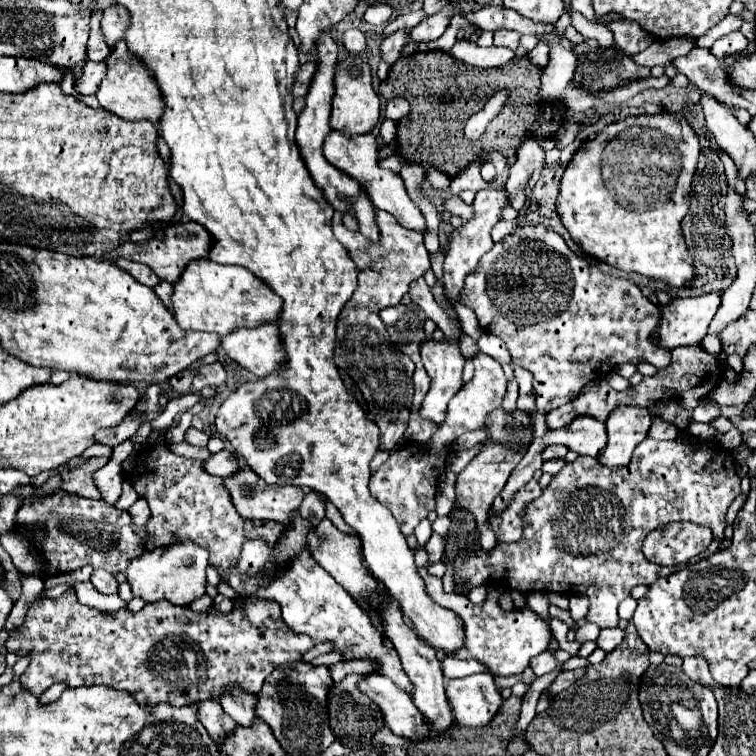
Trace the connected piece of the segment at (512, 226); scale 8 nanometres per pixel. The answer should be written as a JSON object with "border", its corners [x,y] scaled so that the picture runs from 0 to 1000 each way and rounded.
{"border":[[[663,291],[652,302],[652,317],[663,320],[668,312],[681,310],[681,304],[687,304],[687,294],[684,291]]]}

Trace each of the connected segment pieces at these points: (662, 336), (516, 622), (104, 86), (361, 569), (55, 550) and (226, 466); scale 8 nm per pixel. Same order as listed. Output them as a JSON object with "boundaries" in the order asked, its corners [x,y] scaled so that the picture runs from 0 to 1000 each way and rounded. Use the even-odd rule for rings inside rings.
{"boundaries":[[[[951,386],[930,389],[922,394],[890,394],[874,407],[874,423],[864,442],[866,458],[888,463],[893,458],[927,455],[951,402]]],[[[554,751],[552,754],[554,762],[562,770],[565,786],[583,799],[586,804],[594,804],[599,810],[604,810],[612,823],[615,823],[615,857],[620,860],[623,870],[634,873],[644,889],[649,889],[652,894],[679,894],[679,892],[689,892],[697,881],[700,873],[705,868],[710,868],[713,862],[724,860],[724,852],[729,847],[729,831],[726,825],[710,815],[705,807],[700,804],[681,804],[681,807],[665,807],[660,802],[660,786],[663,778],[660,775],[644,775],[644,791],[636,799],[626,799],[618,788],[610,786],[589,786],[583,778],[583,765],[570,762],[565,757],[565,751]]],[[[157,53],[149,61],[144,74],[139,77],[139,87],[142,87],[142,95],[128,119],[131,138],[163,159],[197,159],[197,161],[208,164],[208,159],[216,148],[216,135],[213,135],[213,124],[208,119],[208,108],[197,101],[197,95],[189,90],[189,85],[168,69],[165,53]]],[[[427,685],[419,696],[411,698],[411,704],[406,706],[406,725],[411,725],[414,738],[467,788],[480,788],[483,794],[488,794],[488,786],[499,780],[499,767],[485,757],[480,738],[478,738],[478,720],[475,712],[470,709],[459,709],[454,704],[448,704],[438,688]]],[[[28,640],[12,653],[28,656],[28,669],[20,677],[20,696],[41,704],[41,717],[52,735],[62,738],[62,746],[78,757],[94,757],[120,746],[123,751],[155,759],[163,757],[176,738],[184,738],[192,730],[189,717],[194,701],[179,696],[165,675],[160,677],[139,664],[91,653],[83,646],[60,653],[44,640]]],[[[292,595],[287,601],[282,601],[274,611],[271,611],[271,622],[276,622],[276,627],[282,630],[290,630],[290,632],[303,632],[306,627],[311,627],[311,622],[319,622],[316,616],[316,608],[311,601],[300,598],[300,595]]]]}

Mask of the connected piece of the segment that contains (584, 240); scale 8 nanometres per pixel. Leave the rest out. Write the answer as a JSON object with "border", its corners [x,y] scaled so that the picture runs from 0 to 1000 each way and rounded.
{"border":[[[874,148],[874,151],[851,151],[851,153],[829,153],[829,159],[819,159],[806,164],[798,175],[790,177],[787,185],[782,185],[774,196],[769,196],[758,212],[753,214],[753,220],[747,222],[747,230],[742,235],[742,249],[739,249],[739,259],[737,259],[737,280],[739,288],[745,294],[745,299],[753,304],[755,315],[761,323],[766,323],[779,339],[803,347],[819,357],[827,360],[845,360],[853,362],[858,368],[869,368],[869,370],[880,370],[888,378],[909,378],[911,370],[919,362],[917,347],[914,347],[914,336],[909,331],[906,315],[901,310],[901,291],[906,288],[909,278],[911,278],[911,254],[914,254],[914,238],[917,230],[922,225],[922,206],[925,206],[925,183],[919,177],[919,172],[911,167],[911,161],[906,159],[906,153],[901,148],[896,151],[885,151],[885,148]]]}

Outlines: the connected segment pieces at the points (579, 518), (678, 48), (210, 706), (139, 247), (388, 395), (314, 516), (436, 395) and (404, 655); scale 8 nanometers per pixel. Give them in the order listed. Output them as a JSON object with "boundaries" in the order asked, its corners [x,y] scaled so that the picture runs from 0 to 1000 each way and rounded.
{"boundaries":[[[[853,579],[843,590],[843,603],[829,616],[803,619],[790,606],[766,603],[761,611],[750,611],[747,619],[731,630],[729,640],[718,646],[718,653],[697,669],[694,680],[694,704],[681,720],[657,720],[649,733],[636,730],[631,725],[612,741],[615,733],[615,712],[618,704],[628,698],[628,685],[620,677],[597,680],[597,701],[604,698],[604,688],[610,688],[610,717],[607,717],[607,738],[602,741],[602,770],[618,770],[620,778],[634,772],[665,772],[671,778],[687,778],[692,786],[700,783],[739,783],[747,788],[776,788],[779,810],[776,823],[787,823],[792,831],[813,831],[819,825],[816,802],[835,786],[835,780],[845,772],[864,772],[866,767],[885,762],[893,757],[890,751],[872,749],[858,743],[851,735],[848,720],[853,709],[882,690],[890,688],[911,688],[927,696],[938,696],[943,701],[946,730],[951,717],[956,714],[959,701],[959,677],[964,667],[978,656],[978,627],[975,608],[967,595],[959,595],[951,582],[927,582],[919,585],[869,585],[864,579]]],[[[901,50],[901,53],[866,53],[856,66],[840,71],[840,79],[848,87],[864,90],[866,85],[885,85],[896,74],[906,74],[919,61],[917,53]]],[[[274,923],[274,929],[263,929],[261,939],[263,939],[263,955],[269,955],[276,974],[287,984],[292,981],[292,976],[298,971],[306,971],[308,963],[313,960],[313,955],[295,942],[290,926],[284,926],[284,923]]],[[[239,291],[229,299],[221,299],[221,302],[213,302],[208,304],[208,310],[194,320],[194,323],[176,323],[176,320],[165,320],[160,323],[155,331],[149,333],[142,333],[136,336],[136,344],[152,344],[152,341],[165,341],[165,344],[176,344],[176,331],[179,331],[179,344],[197,352],[208,365],[210,370],[218,370],[218,373],[234,373],[242,354],[258,344],[258,341],[274,341],[274,333],[276,333],[276,325],[279,325],[279,315],[276,315],[276,307],[263,299],[261,294],[253,294],[253,291]]],[[[496,275],[499,283],[499,294],[501,294],[501,320],[485,320],[485,323],[462,323],[462,328],[467,328],[470,339],[467,347],[472,349],[472,360],[475,360],[475,373],[472,381],[464,392],[464,397],[456,402],[448,426],[446,426],[446,458],[443,458],[443,481],[446,487],[456,489],[472,508],[475,516],[480,519],[485,537],[488,537],[488,548],[496,550],[496,561],[501,563],[501,569],[509,577],[525,577],[530,571],[530,566],[536,563],[538,569],[538,558],[541,558],[541,545],[544,545],[544,526],[546,526],[546,489],[549,481],[546,476],[528,466],[528,460],[512,447],[512,437],[507,431],[507,426],[501,426],[501,410],[512,407],[512,405],[522,405],[530,399],[530,394],[541,386],[541,376],[552,368],[557,368],[565,357],[567,357],[567,333],[560,323],[560,312],[554,307],[546,304],[536,304],[530,296],[522,294],[522,288],[501,275]]],[[[406,651],[401,669],[396,672],[396,680],[409,688],[411,693],[419,693],[427,683],[430,683],[430,667],[427,667],[427,656],[422,651]]],[[[586,447],[583,452],[578,452],[578,450],[560,452],[557,476],[570,500],[570,511],[567,511],[567,519],[560,529],[554,548],[557,548],[557,553],[565,553],[565,556],[573,556],[575,561],[581,561],[589,553],[594,529],[612,511],[610,489],[612,489],[615,474],[602,450]]],[[[522,791],[507,794],[504,799],[507,807],[507,828],[509,828],[509,841],[520,849],[520,857],[525,860],[533,886],[536,892],[544,897],[546,905],[546,931],[560,942],[560,947],[570,955],[573,966],[586,971],[599,960],[599,942],[591,934],[591,923],[589,923],[589,894],[583,889],[583,878],[581,870],[575,865],[575,860],[570,860],[570,854],[565,854],[530,817],[530,807]]]]}

